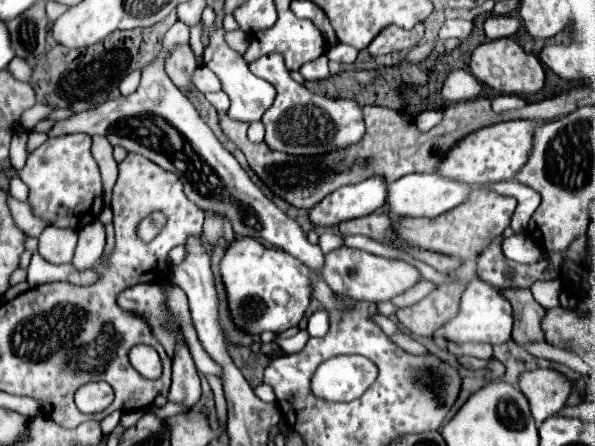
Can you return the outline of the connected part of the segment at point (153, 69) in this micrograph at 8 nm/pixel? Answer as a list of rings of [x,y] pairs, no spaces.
[[[177,20],[171,30],[165,34],[165,48],[161,52],[161,56],[149,64],[145,70],[143,70],[143,76],[141,76],[141,84],[137,88],[137,92],[133,92],[131,96],[123,98],[119,96],[117,100],[111,100],[111,102],[105,102],[101,104],[99,108],[93,108],[93,110],[87,110],[87,112],[79,112],[79,114],[73,114],[71,118],[67,120],[59,120],[53,124],[53,128],[47,132],[49,138],[59,138],[59,136],[65,136],[65,134],[101,134],[105,136],[113,146],[123,146],[125,150],[129,152],[135,152],[135,154],[141,154],[149,160],[153,160],[157,166],[173,172],[179,176],[179,180],[183,182],[183,192],[185,196],[195,204],[199,206],[205,214],[217,214],[217,216],[223,216],[225,220],[231,222],[233,226],[233,232],[235,236],[249,236],[249,238],[257,238],[261,236],[263,240],[271,242],[273,246],[277,248],[283,248],[285,252],[289,252],[291,256],[295,256],[297,260],[301,260],[307,268],[311,268],[311,290],[313,290],[313,296],[323,304],[323,308],[335,308],[337,302],[333,298],[333,292],[331,288],[325,284],[325,280],[321,278],[321,268],[323,268],[323,252],[319,246],[313,246],[307,236],[303,234],[303,230],[299,228],[299,224],[295,220],[291,220],[289,216],[285,216],[253,182],[251,178],[245,174],[245,170],[239,166],[239,162],[235,160],[233,154],[229,154],[221,142],[215,138],[215,134],[211,132],[211,128],[201,120],[201,116],[197,114],[197,110],[193,108],[193,104],[181,94],[181,90],[169,80],[169,76],[163,72],[163,62],[165,62],[165,56],[167,56],[167,50],[169,48],[175,48],[179,44],[187,44],[189,42],[189,26],[183,24],[181,20]]]

